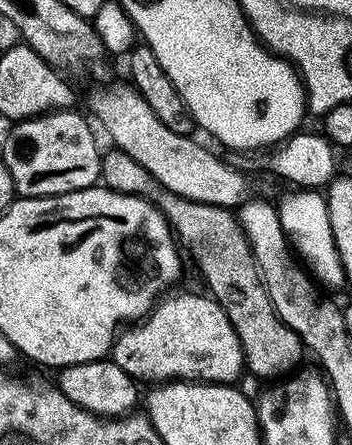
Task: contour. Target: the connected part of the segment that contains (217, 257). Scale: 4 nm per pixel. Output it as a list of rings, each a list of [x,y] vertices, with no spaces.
[[[112,147],[101,156],[100,176],[105,189],[119,193],[132,193],[135,197],[154,198],[154,204],[164,214],[173,234],[178,238],[183,252],[192,256],[202,280],[208,284],[207,292],[224,306],[226,315],[234,327],[244,352],[247,372],[261,379],[280,379],[297,368],[300,356],[306,350],[300,336],[290,328],[274,311],[264,284],[260,280],[259,269],[252,254],[251,243],[244,233],[237,214],[232,209],[220,205],[207,205],[188,201],[173,193],[158,192],[155,179],[142,167],[134,163],[130,155]]]

